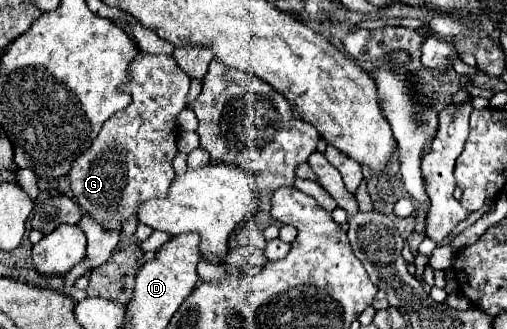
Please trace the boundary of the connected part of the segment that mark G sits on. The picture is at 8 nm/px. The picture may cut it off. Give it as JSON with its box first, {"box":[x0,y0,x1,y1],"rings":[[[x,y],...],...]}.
{"box":[69,52,189,228],"rings":[[[139,52],[129,66],[129,80],[121,84],[121,90],[133,96],[131,104],[103,122],[91,148],[73,162],[73,168],[69,172],[75,202],[83,212],[91,214],[105,228],[121,228],[123,222],[137,216],[141,202],[167,194],[167,188],[173,180],[171,160],[177,154],[177,116],[185,108],[189,76],[181,72],[171,56],[153,56]]]}

